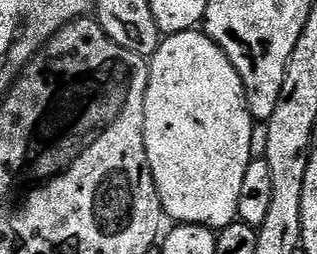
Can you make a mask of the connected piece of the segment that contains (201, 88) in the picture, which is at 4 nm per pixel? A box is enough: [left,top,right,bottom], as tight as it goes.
[144,30,256,230]

